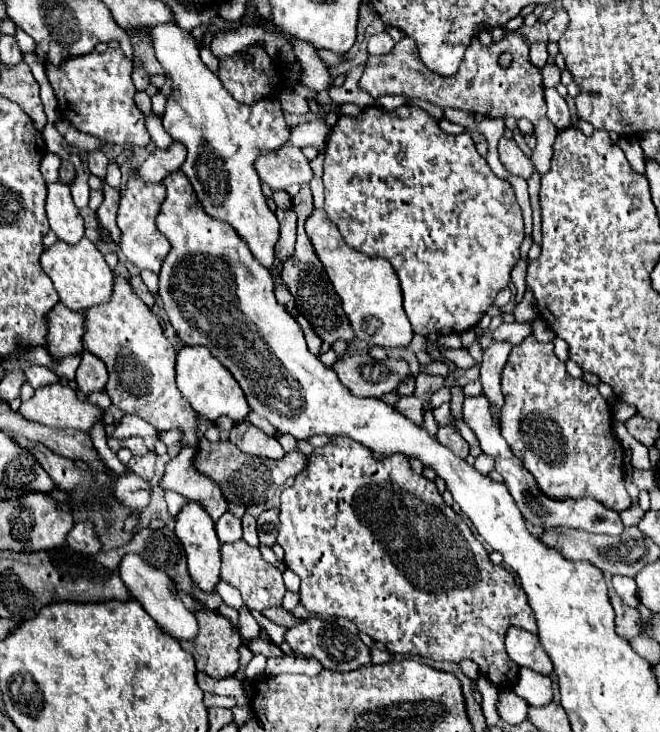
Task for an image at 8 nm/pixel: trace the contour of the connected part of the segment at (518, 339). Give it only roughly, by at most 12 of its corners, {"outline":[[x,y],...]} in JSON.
{"outline":[[531,322],[501,324],[491,334],[497,342],[521,344]]}

